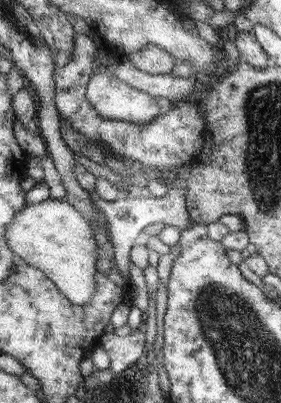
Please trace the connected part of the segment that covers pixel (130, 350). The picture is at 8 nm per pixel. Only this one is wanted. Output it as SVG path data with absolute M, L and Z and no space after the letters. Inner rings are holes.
M133 330L129 336L113 336L107 334L100 343L110 356L110 370L118 375L144 359L148 345L146 336L140 330Z

